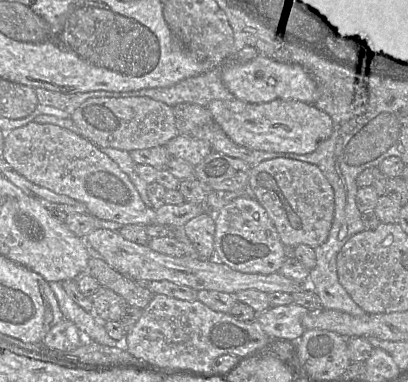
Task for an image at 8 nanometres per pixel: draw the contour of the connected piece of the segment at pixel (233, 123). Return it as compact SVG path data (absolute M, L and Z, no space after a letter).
M237 98L214 100L206 107L215 122L236 144L252 151L309 154L333 130L332 119L314 104L276 99L267 103L247 103Z

